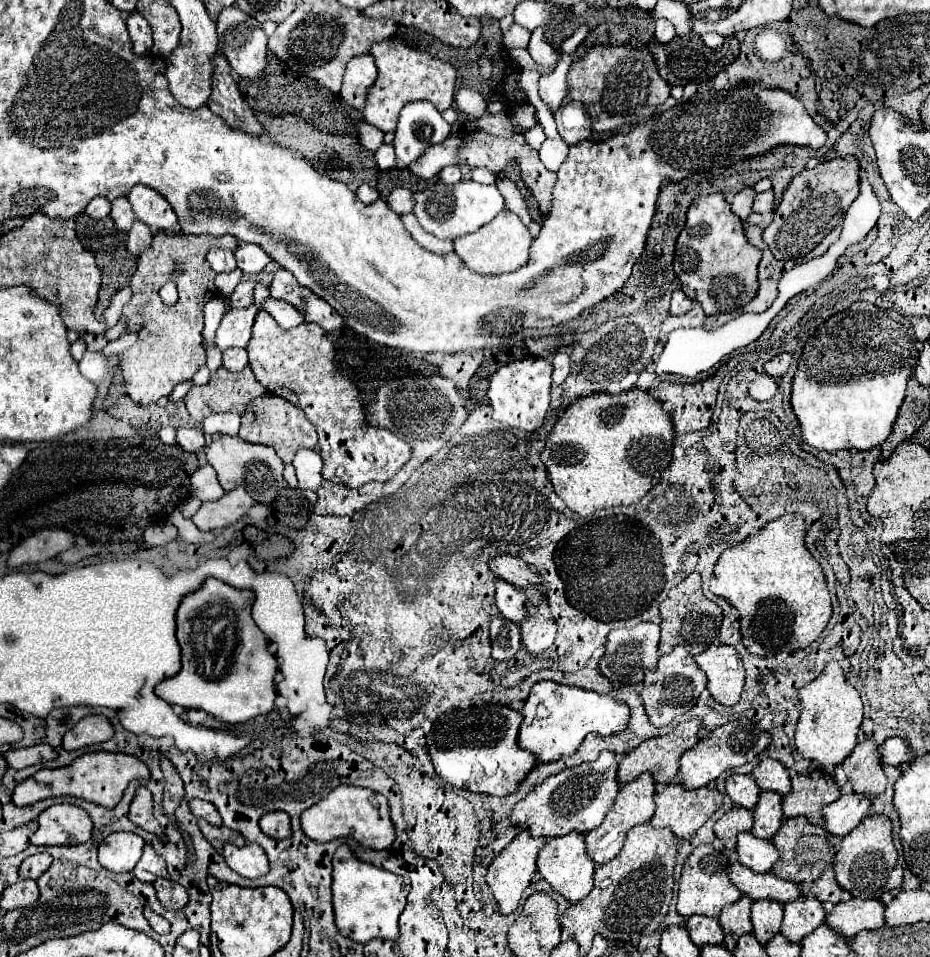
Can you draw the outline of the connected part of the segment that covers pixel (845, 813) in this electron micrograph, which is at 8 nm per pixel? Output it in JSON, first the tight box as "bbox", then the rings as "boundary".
{"bbox":[823,794,871,836],"boundary":[[[847,794],[823,808],[823,818],[827,820],[827,832],[833,836],[847,836],[867,814],[871,812],[869,796]]]}

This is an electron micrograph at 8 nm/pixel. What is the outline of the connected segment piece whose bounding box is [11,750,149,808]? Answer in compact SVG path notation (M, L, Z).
M99 750L99 752L89 752L89 754L83 754L83 756L75 758L73 764L69 764L69 766L63 766L63 768L57 768L57 770L39 770L39 772L35 772L33 776L29 776L21 784L17 784L17 788L13 790L11 798L13 798L13 802L17 806L27 806L27 804L33 804L33 802L39 802L39 800L45 800L45 798L75 796L75 798L83 798L87 802L93 802L93 804L99 804L99 806L105 806L105 808L115 808L119 804L125 788L129 786L129 782L133 778L137 778L137 780L149 780L149 768L139 758L123 754L123 752L105 752L105 750Z

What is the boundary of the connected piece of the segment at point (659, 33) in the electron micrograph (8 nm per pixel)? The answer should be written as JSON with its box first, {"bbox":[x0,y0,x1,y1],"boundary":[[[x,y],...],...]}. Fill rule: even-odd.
{"bbox":[655,22,675,42],"boundary":[[[657,22],[657,26],[655,26],[655,38],[659,40],[659,42],[669,42],[671,38],[675,36],[675,28],[673,28],[673,24],[671,22]]]}

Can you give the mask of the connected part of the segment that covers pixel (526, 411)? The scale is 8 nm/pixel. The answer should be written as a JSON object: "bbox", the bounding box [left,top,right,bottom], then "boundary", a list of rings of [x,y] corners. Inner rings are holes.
{"bbox":[489,358,551,432],"boundary":[[[523,358],[501,366],[489,384],[489,402],[493,408],[493,420],[505,422],[507,426],[521,428],[527,432],[537,430],[549,408],[549,388],[551,388],[551,360],[545,358]]]}

